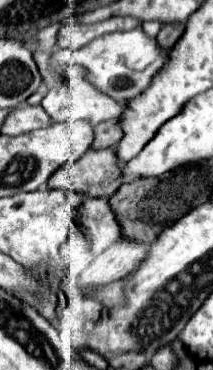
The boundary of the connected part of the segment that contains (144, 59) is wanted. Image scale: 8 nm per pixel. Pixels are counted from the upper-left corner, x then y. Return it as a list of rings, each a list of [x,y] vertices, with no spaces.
[[[139,24],[133,30],[105,34],[81,50],[57,50],[53,56],[53,68],[63,70],[63,64],[81,64],[87,68],[89,80],[93,80],[101,92],[113,96],[117,102],[125,102],[147,90],[151,80],[167,64],[169,54],[171,48],[163,48],[157,38],[145,34],[143,26]]]

